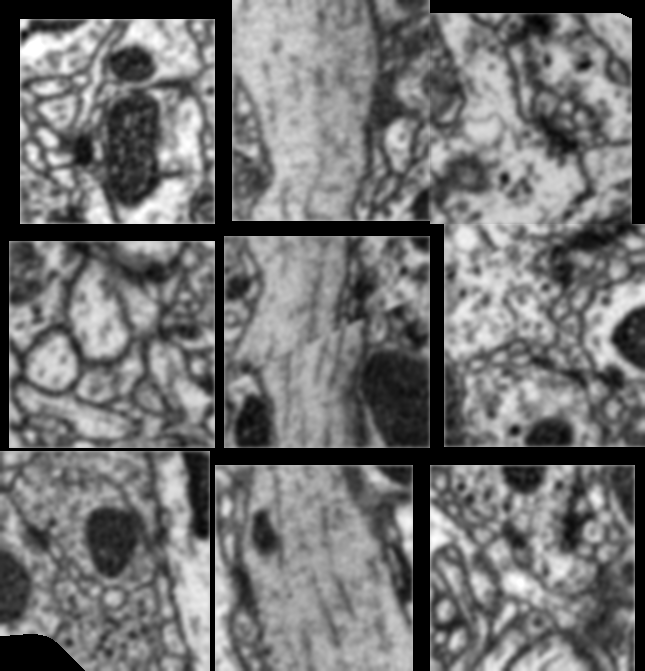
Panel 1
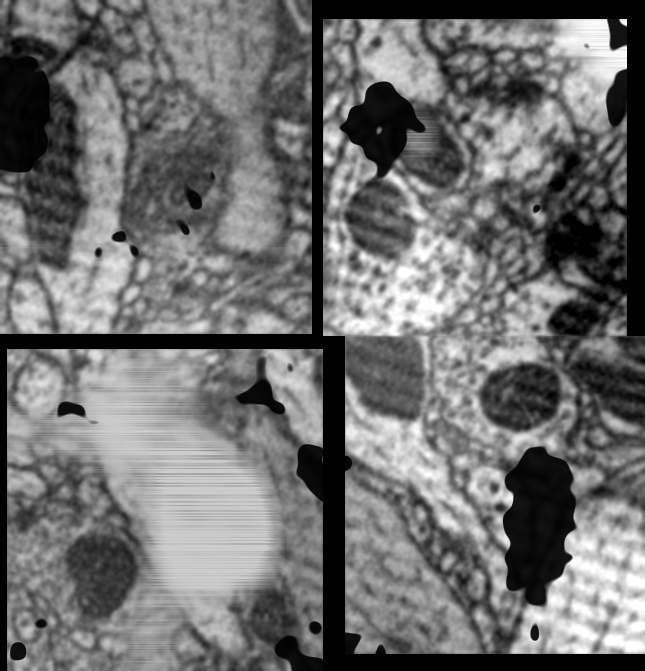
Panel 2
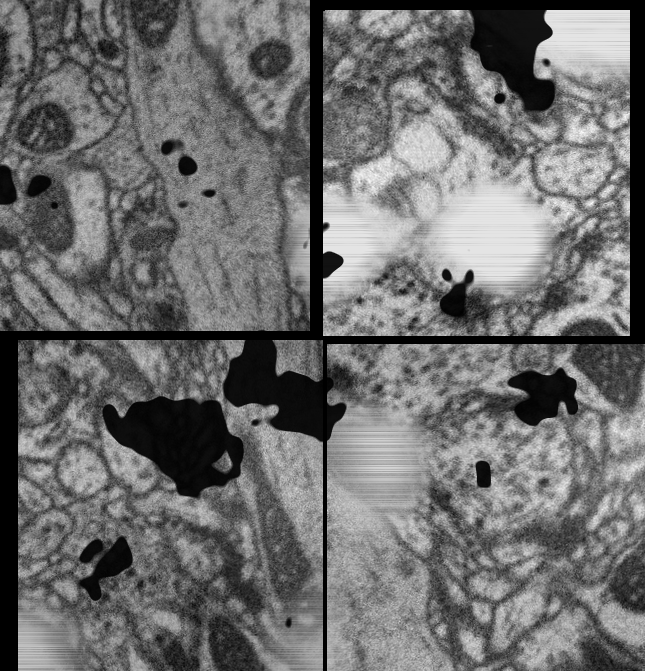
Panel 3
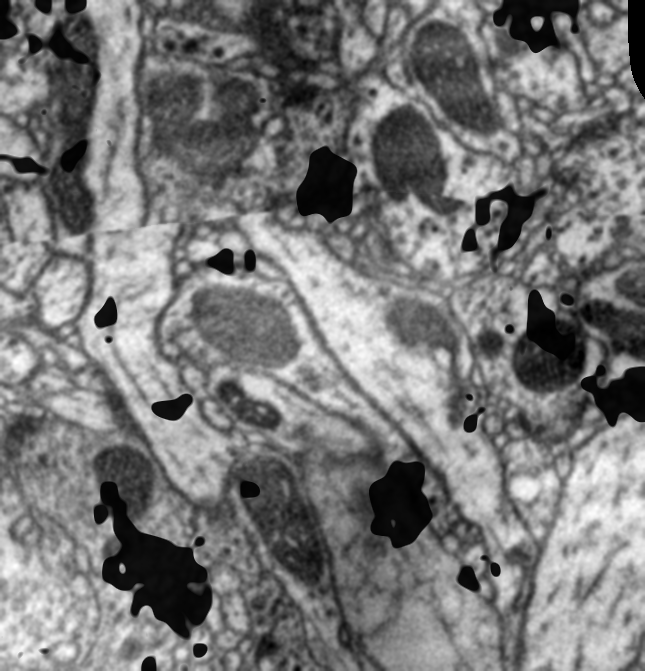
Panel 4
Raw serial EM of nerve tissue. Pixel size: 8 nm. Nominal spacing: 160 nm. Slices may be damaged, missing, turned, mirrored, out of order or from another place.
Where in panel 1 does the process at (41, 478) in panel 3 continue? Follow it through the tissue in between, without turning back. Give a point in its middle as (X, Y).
(87, 422)

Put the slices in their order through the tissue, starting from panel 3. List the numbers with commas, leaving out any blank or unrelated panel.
3, 1, 2, 4

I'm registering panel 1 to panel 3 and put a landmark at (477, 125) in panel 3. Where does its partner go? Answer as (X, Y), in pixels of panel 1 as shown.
(537, 117)

